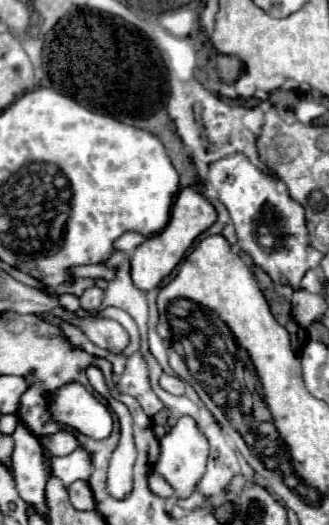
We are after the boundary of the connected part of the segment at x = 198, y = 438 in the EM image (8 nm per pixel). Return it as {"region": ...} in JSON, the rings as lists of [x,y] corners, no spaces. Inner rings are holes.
{"region":[[[180,416],[176,420],[176,424],[170,426],[170,430],[160,438],[160,456],[158,456],[158,462],[154,464],[154,470],[160,476],[166,478],[166,482],[174,488],[178,498],[188,498],[194,492],[196,482],[204,474],[206,458],[208,458],[208,440],[206,440],[206,436],[200,432],[194,418]]]}

